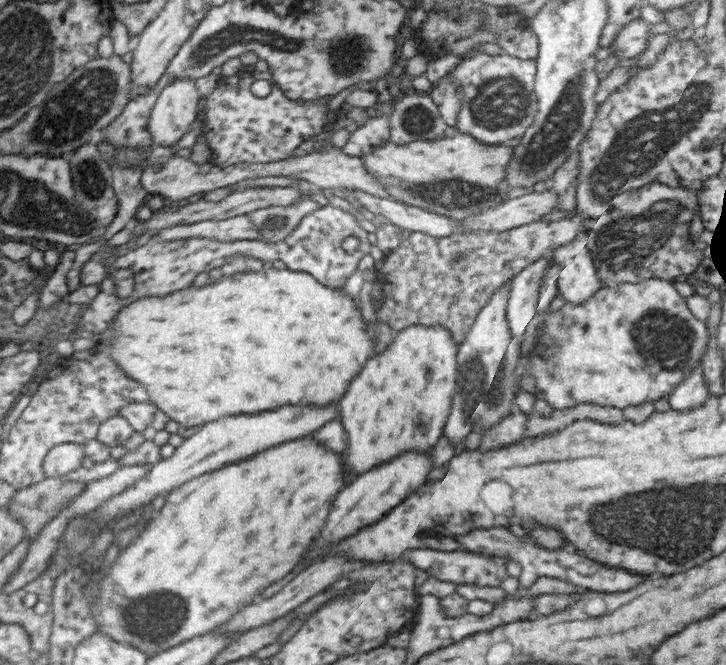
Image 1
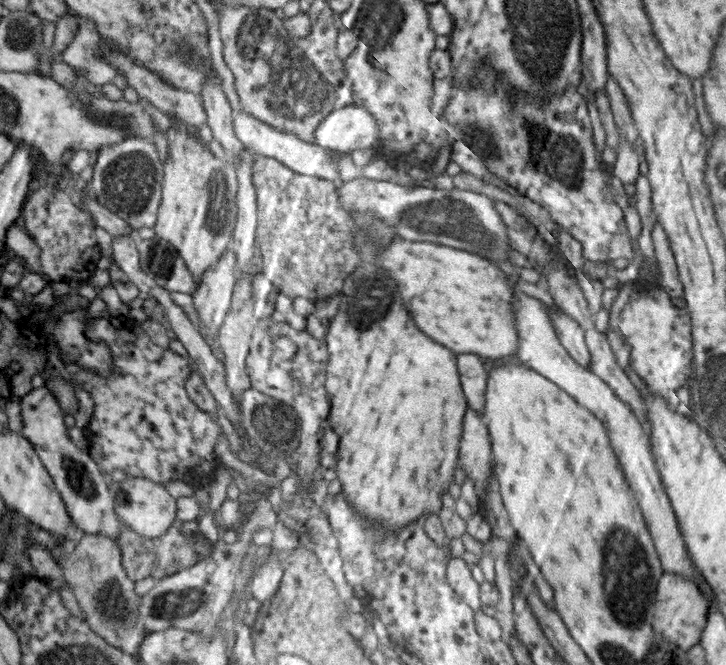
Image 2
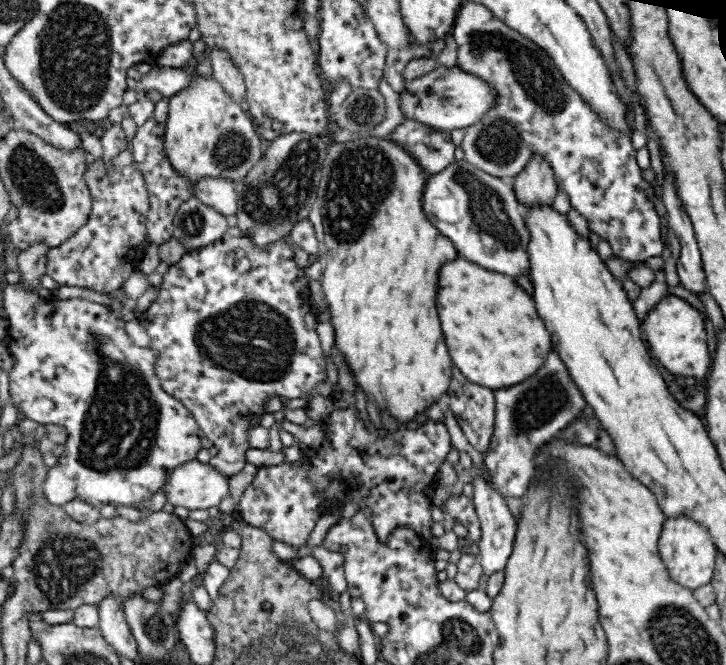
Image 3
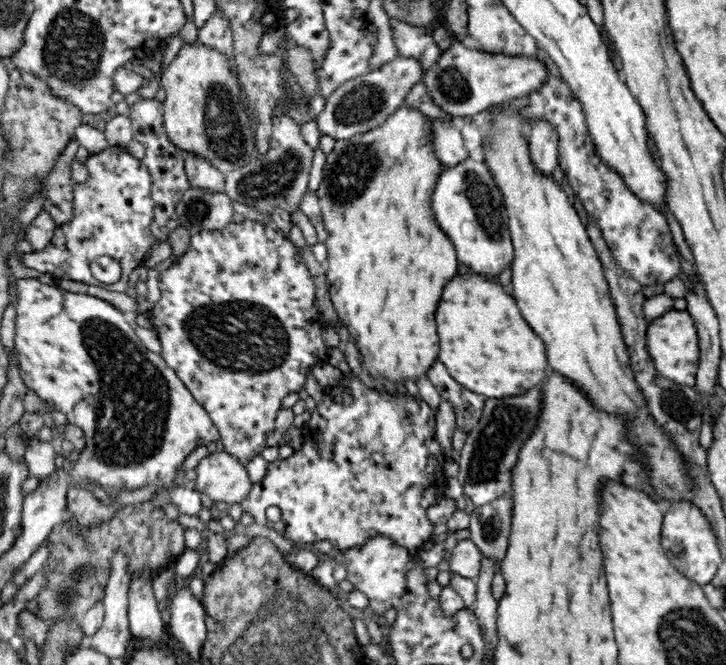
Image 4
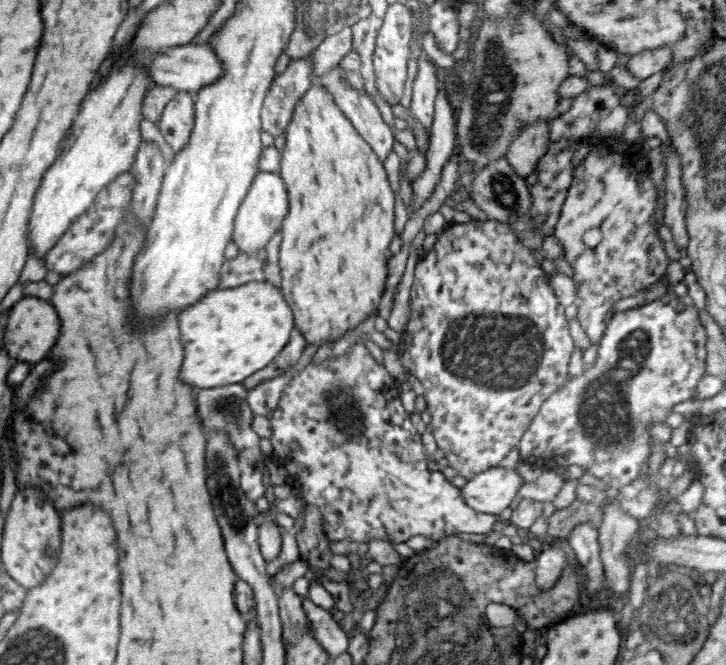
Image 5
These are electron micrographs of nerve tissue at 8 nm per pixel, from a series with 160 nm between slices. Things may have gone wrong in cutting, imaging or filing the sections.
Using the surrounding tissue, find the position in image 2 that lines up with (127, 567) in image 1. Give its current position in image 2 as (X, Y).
(577, 584)

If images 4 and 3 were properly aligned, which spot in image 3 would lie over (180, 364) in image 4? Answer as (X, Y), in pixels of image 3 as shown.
(173, 370)

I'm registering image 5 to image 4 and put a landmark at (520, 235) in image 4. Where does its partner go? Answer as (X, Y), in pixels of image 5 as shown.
(214, 234)

